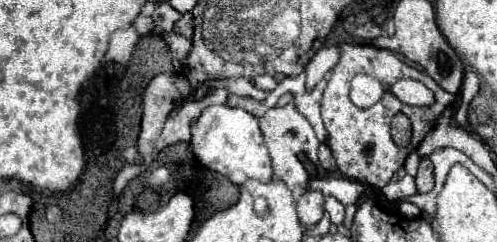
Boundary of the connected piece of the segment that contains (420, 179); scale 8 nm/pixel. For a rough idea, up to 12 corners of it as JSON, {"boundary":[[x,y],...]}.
{"boundary":[[421,158],[415,184],[417,192],[433,188],[433,166]]}

